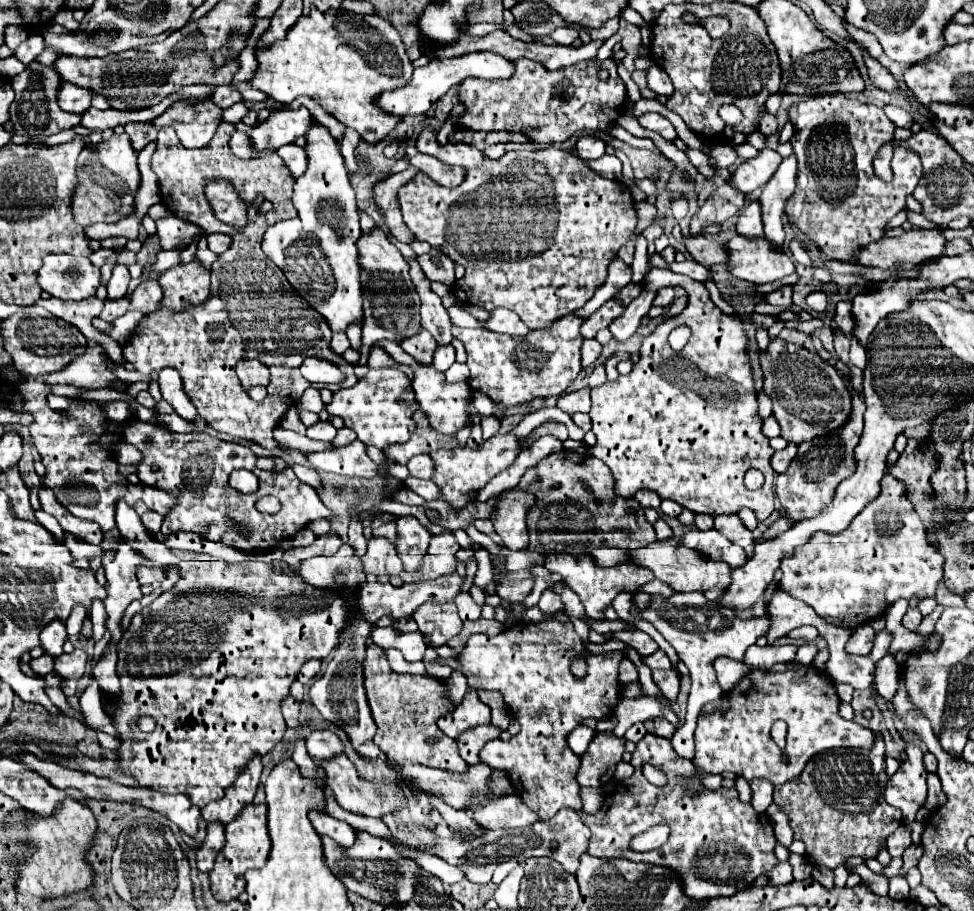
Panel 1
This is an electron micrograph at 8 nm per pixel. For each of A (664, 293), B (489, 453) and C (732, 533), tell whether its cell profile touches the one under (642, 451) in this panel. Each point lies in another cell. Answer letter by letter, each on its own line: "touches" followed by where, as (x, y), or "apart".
A: touches (663, 286)
B: apart
C: touches (725, 514)

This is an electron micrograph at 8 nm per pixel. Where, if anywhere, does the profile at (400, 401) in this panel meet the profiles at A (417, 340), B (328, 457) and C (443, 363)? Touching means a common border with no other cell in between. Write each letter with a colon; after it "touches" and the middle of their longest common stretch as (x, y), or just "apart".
A: apart
B: touches (361, 441)
C: apart

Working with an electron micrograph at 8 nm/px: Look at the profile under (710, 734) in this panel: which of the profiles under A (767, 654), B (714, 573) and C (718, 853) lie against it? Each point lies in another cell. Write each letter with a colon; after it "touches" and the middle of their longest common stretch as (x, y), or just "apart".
A: touches (761, 668)
B: apart
C: touches (687, 775)

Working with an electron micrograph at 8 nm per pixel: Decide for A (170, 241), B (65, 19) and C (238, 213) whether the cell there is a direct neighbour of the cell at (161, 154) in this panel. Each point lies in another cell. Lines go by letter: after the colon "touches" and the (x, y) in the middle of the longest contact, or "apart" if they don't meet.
A: touches (187, 220)
B: apart
C: touches (208, 199)

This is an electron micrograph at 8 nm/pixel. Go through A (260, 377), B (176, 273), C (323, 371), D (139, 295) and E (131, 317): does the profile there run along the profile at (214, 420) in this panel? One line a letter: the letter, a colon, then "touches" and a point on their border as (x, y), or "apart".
A: touches (260, 362)
B: touches (183, 308)
C: touches (302, 375)
D: touches (154, 311)
E: touches (136, 326)

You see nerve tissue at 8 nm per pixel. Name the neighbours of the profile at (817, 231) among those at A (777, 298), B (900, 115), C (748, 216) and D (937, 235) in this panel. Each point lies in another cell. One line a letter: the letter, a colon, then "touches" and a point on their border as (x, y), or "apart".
A: apart
B: touches (887, 116)
C: apart
D: touches (865, 246)

